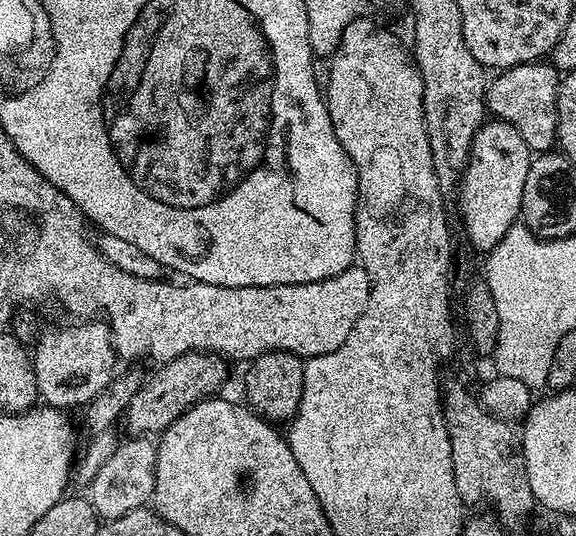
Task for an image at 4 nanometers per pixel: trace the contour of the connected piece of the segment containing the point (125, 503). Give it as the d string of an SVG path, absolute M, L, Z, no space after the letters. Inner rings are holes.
M129 436L126 439L109 455L103 468L99 468L87 490L87 497L101 520L118 518L132 510L142 509L153 496L158 443L149 436Z

